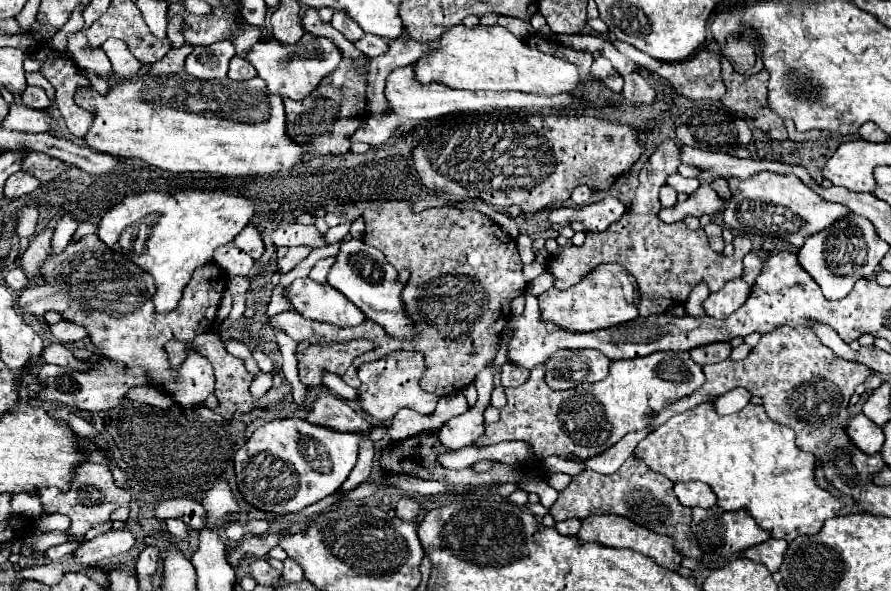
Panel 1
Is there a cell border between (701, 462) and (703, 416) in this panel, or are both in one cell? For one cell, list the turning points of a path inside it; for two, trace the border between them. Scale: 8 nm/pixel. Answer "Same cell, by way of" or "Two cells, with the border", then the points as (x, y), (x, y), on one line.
Same cell, by way of (692, 440)

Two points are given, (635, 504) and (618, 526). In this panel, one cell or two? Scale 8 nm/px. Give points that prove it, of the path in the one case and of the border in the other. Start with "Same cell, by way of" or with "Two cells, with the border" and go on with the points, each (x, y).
Two cells, with the border (582, 520), (585, 517), (589, 517), (589, 515), (622, 515), (631, 519), (632, 522), (648, 527), (648, 530), (673, 538), (675, 543)

